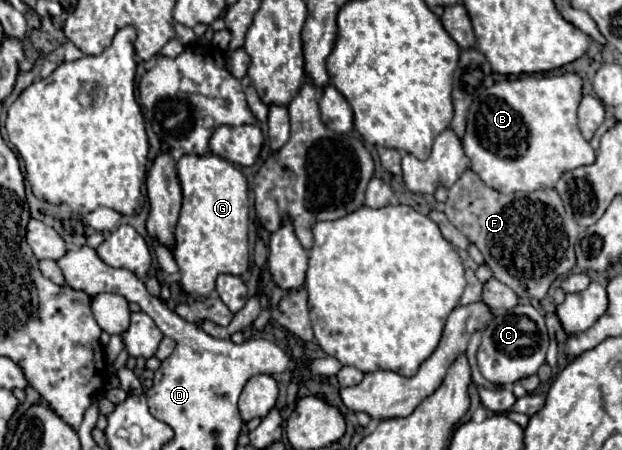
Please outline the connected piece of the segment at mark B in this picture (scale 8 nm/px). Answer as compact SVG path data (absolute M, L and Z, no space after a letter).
M576 73L520 75L496 81L468 109L462 145L472 161L472 171L484 185L500 193L552 189L560 173L596 159L584 141L576 111L582 99L582 79Z

